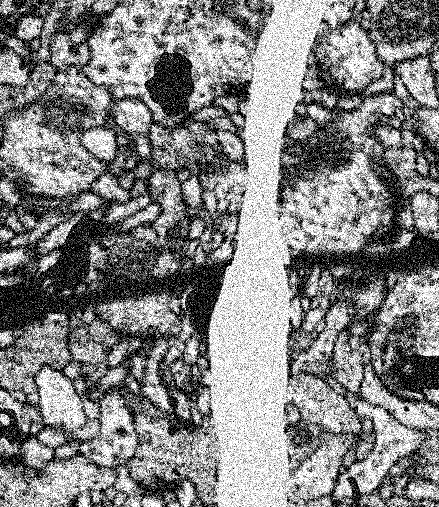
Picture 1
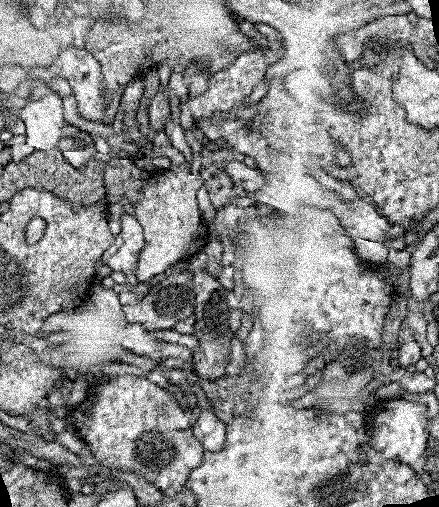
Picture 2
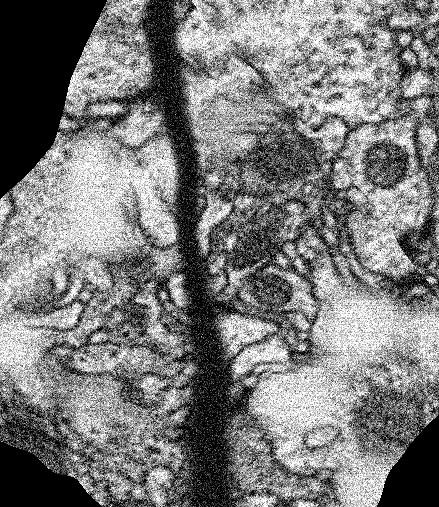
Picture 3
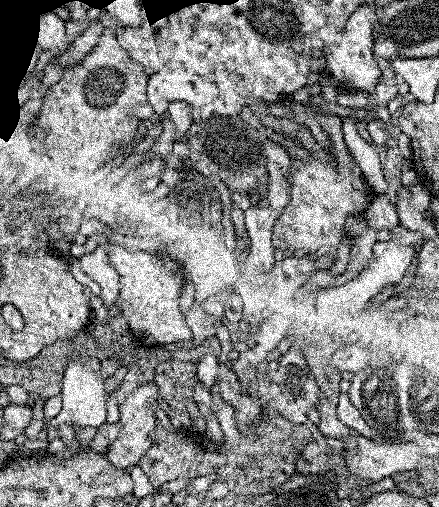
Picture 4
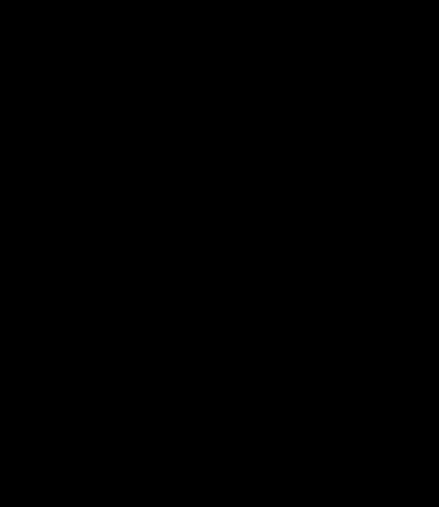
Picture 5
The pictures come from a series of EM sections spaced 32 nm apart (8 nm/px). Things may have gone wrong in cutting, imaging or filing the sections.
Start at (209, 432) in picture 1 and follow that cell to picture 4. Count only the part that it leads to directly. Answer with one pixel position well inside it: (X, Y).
(175, 455)

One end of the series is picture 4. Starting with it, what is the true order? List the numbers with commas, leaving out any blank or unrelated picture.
4, 3, 2, 1

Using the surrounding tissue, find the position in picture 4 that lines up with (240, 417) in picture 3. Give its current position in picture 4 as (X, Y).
(78, 335)

